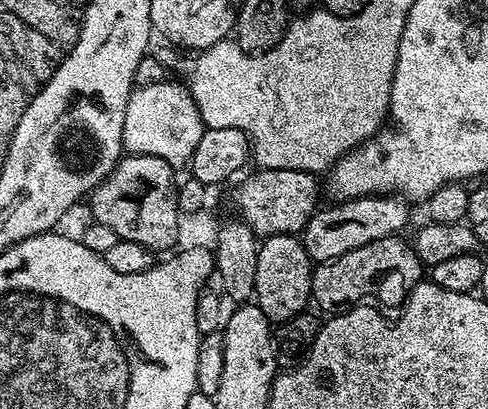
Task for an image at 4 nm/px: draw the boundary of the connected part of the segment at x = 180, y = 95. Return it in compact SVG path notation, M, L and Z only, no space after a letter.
M164 82L157 86L136 87L127 98L123 123L123 146L128 153L137 156L161 158L173 166L186 165L205 125L191 93L182 83Z

